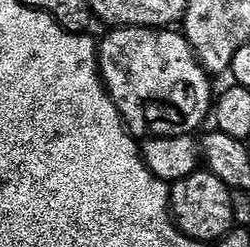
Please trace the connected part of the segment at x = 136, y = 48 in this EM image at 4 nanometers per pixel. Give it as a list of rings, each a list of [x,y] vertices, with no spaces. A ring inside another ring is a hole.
[[[117,27],[108,32],[98,44],[99,74],[131,134],[195,135],[213,111],[213,79],[199,64],[187,36],[157,27]]]

